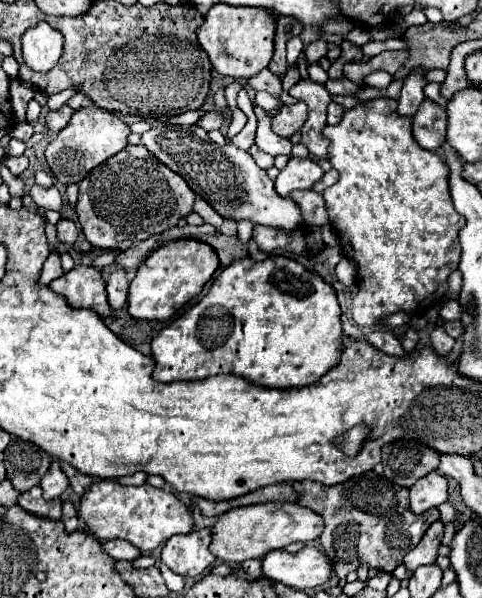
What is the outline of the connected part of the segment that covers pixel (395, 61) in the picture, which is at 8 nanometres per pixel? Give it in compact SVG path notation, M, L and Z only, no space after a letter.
M384 51L384 53L376 55L376 57L372 57L368 63L358 63L358 71L352 69L352 67L356 67L356 63L348 63L348 69L344 71L344 75L350 77L350 79L354 77L354 81L358 79L358 83L362 85L364 75L368 75L368 73L372 73L376 69L388 71L392 75L406 61L406 57L408 57L408 51Z

